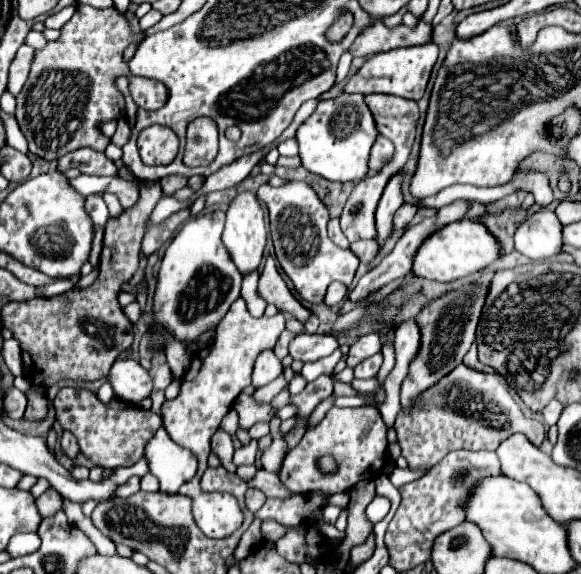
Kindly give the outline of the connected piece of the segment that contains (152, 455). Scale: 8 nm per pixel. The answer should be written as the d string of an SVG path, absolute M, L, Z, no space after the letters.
M155 432L153 438L147 442L145 446L145 454L143 458L147 460L147 466L149 466L149 472L159 480L161 484L161 492L167 492L167 494L175 494L185 482L189 482L195 472L197 472L197 458L183 446L175 444L167 432Z

